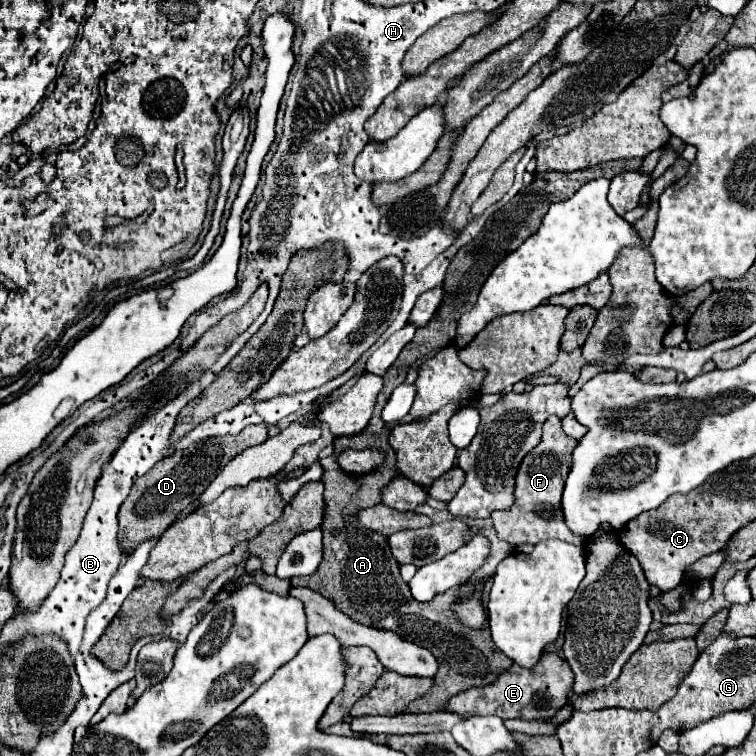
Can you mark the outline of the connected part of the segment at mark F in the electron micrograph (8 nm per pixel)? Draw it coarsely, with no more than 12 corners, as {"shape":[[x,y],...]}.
{"shape":[[558,417],[516,475],[516,503],[492,513],[498,537],[582,545],[562,513],[576,439]]}

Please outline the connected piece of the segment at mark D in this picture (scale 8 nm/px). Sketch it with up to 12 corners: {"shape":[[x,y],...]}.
{"shape":[[266,423],[198,441],[136,479],[120,547],[158,539]]}

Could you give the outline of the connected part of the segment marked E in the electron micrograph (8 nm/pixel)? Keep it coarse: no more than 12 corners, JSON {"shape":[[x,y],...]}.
{"shape":[[544,653],[468,689],[446,711],[548,719],[566,705],[570,665]]}

